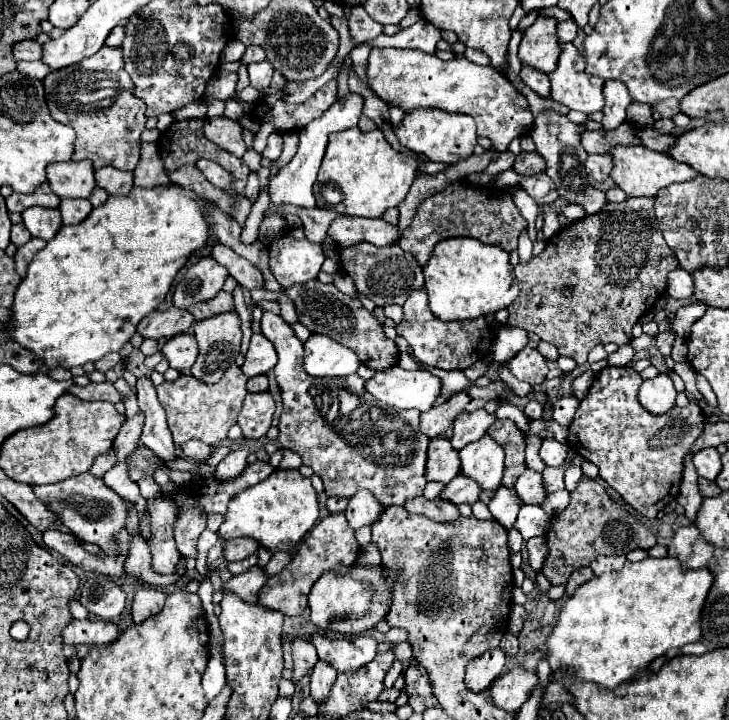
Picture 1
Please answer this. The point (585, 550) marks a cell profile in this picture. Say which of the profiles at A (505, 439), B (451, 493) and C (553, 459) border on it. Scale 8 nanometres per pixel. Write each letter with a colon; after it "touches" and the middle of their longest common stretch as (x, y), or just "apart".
A: apart
B: apart
C: apart

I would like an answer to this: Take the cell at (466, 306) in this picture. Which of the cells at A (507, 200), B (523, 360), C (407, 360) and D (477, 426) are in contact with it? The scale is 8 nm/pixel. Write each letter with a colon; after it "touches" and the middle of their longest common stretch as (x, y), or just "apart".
A: touches (465, 237)
B: apart
C: apart
D: apart

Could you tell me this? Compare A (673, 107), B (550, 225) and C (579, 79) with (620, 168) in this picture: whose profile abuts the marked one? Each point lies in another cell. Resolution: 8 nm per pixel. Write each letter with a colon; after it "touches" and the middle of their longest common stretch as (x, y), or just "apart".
A: apart
B: apart
C: apart

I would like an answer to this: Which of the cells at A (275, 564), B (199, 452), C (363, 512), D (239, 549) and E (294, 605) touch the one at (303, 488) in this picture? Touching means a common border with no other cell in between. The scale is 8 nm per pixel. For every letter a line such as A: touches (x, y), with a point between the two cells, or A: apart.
A: touches (283, 550)
B: apart
C: apart
D: touches (245, 536)
E: touches (306, 534)

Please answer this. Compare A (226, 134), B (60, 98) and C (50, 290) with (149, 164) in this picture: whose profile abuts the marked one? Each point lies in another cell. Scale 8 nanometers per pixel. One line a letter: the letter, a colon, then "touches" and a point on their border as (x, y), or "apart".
A: apart
B: touches (139, 156)
C: touches (154, 187)

